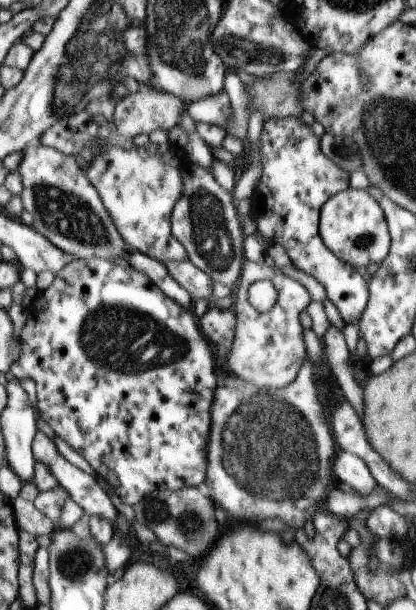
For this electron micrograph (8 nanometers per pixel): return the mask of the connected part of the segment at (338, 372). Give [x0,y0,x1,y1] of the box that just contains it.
[323,324,365,414]

